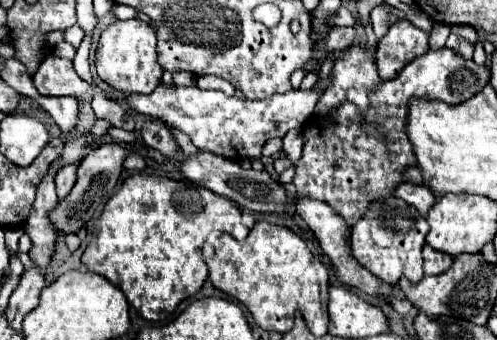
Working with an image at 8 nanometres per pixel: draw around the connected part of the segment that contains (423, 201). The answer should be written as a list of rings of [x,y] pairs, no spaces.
[[[401,182],[399,186],[395,186],[393,194],[397,198],[403,198],[407,204],[415,206],[421,214],[427,214],[427,210],[435,204],[435,196],[431,194],[431,190],[427,186],[417,186],[417,184]]]

